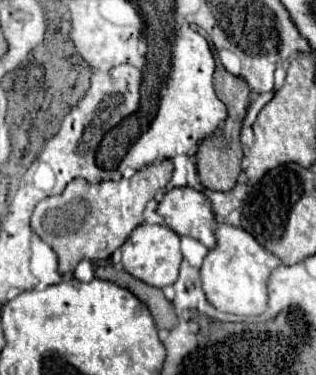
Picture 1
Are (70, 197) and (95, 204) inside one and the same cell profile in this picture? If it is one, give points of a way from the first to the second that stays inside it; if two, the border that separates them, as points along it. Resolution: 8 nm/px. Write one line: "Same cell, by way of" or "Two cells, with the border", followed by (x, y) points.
Same cell, by way of (82, 193)

